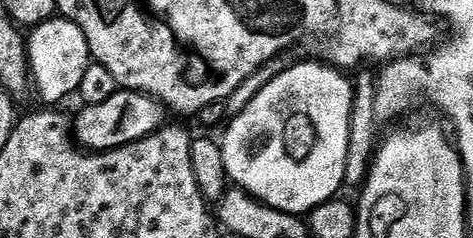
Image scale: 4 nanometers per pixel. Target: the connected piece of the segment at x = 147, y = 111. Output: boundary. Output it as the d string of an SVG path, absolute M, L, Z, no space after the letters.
M126 87L120 88L109 99L101 103L83 105L80 110L80 113L73 117L73 133L91 151L115 149L118 145L140 141L142 137L164 126L169 114L158 97Z

